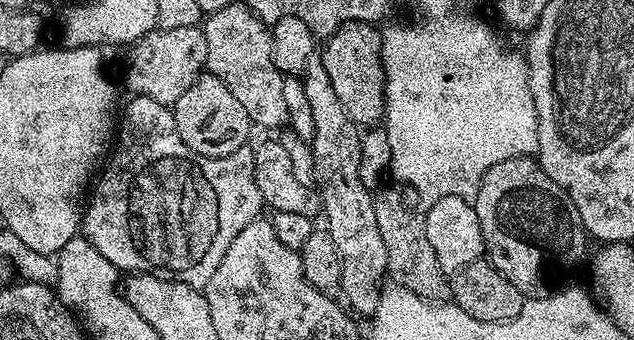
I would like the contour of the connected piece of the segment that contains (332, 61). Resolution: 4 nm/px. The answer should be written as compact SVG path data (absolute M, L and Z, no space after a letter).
M351 21L342 23L325 43L325 52L319 55L321 64L331 77L343 109L358 125L377 125L385 113L385 70L381 60L381 31L372 23Z

